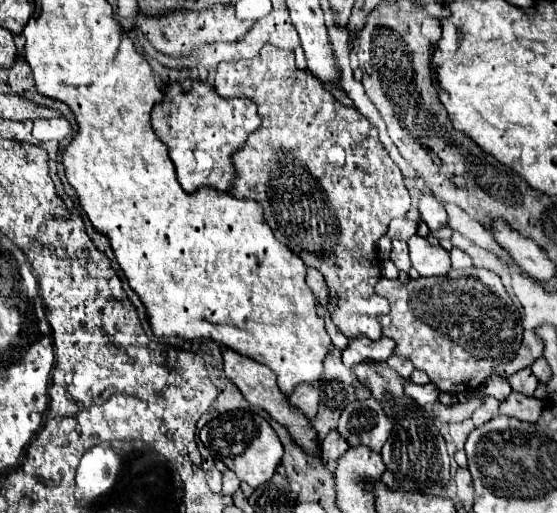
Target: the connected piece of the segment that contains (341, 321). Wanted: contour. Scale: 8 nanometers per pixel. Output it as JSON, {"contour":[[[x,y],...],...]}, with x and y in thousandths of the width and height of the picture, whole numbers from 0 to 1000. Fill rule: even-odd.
{"contour":[[[474,88],[463,103],[463,111],[456,115],[434,115],[424,123],[395,123],[388,150],[384,150],[384,173],[395,189],[409,193],[409,189],[442,189],[449,197],[460,201],[463,209],[463,224],[470,228],[470,244],[445,267],[438,290],[431,298],[420,302],[420,326],[424,326],[424,349],[420,361],[413,365],[413,376],[427,388],[452,388],[463,392],[474,407],[474,427],[485,439],[485,446],[492,450],[492,458],[499,462],[499,470],[506,470],[513,481],[521,481],[524,493],[531,493],[553,520],[567,520],[571,528],[578,528],[585,556],[589,556],[589,606],[592,618],[600,626],[600,634],[628,661],[636,657],[661,657],[664,665],[679,665],[686,657],[682,649],[682,618],[689,610],[697,610],[697,587],[689,579],[679,579],[671,567],[671,556],[679,552],[679,544],[686,540],[686,524],[682,524],[682,509],[675,509],[679,501],[679,466],[686,458],[693,458],[697,450],[697,435],[707,423],[725,423],[736,407],[736,380],[732,368],[725,365],[718,329],[707,322],[707,314],[697,306],[697,298],[689,294],[689,287],[679,275],[679,255],[671,244],[664,244],[636,209],[621,209],[618,201],[610,201],[571,154],[560,150],[557,138],[542,138],[531,131],[528,123],[528,103],[513,99],[513,96],[499,96],[492,88]]]}

